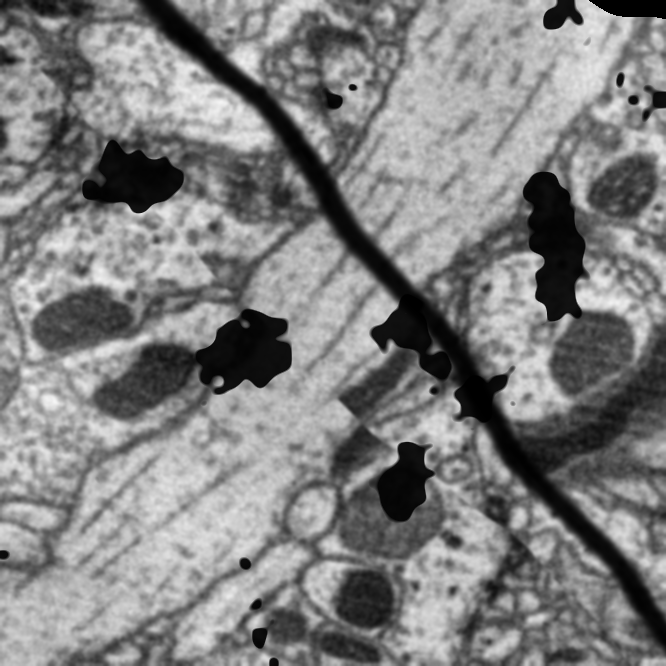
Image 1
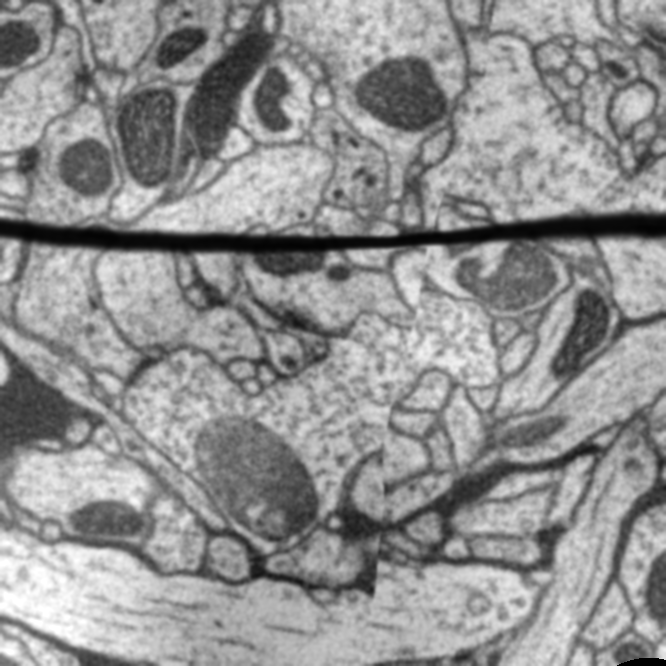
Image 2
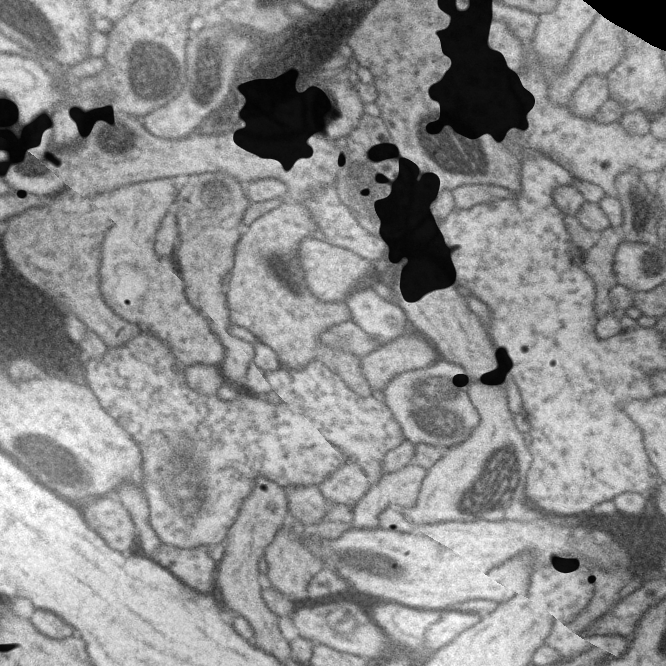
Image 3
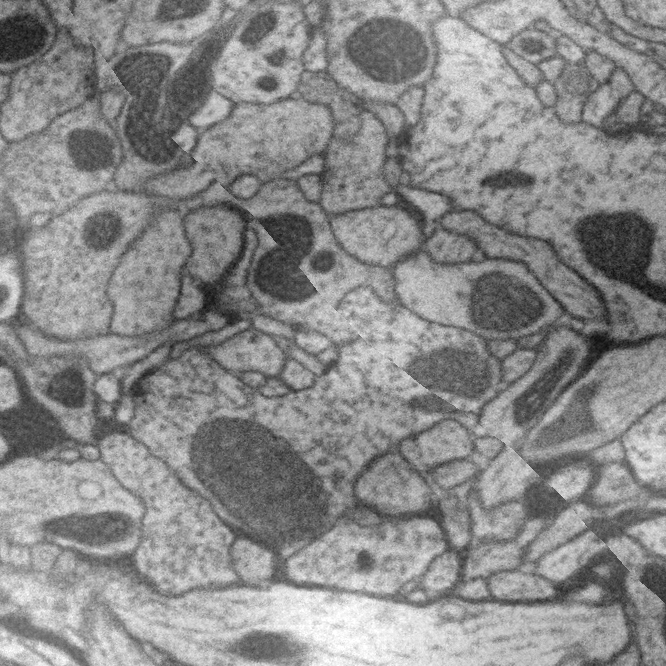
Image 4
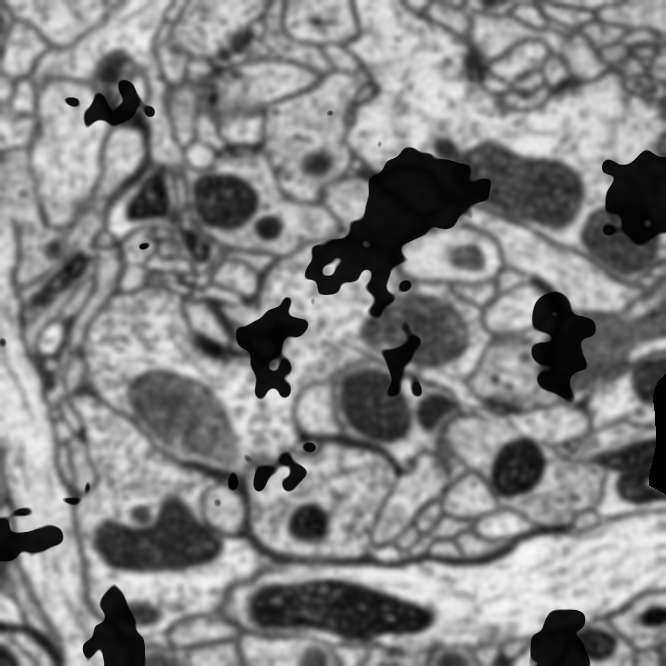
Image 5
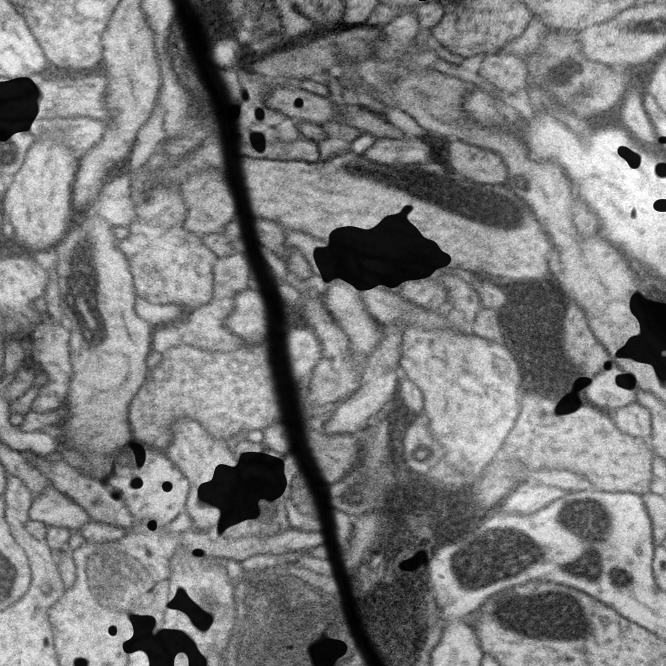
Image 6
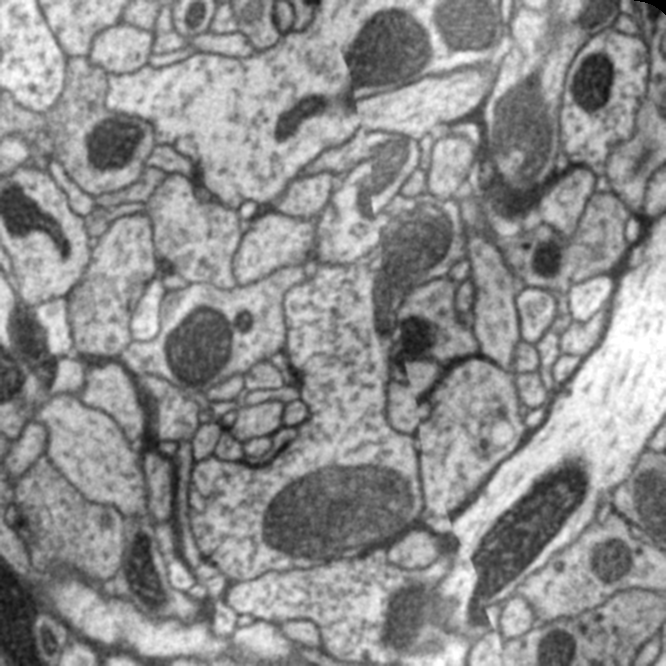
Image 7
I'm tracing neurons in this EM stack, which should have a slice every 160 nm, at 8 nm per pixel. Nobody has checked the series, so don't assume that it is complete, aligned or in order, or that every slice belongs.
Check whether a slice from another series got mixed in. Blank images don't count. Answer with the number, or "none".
1

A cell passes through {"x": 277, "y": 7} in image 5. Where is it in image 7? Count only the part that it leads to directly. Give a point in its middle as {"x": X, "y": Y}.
{"x": 143, "y": 190}

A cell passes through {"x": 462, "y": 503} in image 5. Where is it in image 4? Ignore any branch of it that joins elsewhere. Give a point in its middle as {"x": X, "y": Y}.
{"x": 501, "y": 525}

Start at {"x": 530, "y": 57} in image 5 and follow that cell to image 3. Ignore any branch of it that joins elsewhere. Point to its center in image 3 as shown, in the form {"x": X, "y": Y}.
{"x": 597, "y": 261}

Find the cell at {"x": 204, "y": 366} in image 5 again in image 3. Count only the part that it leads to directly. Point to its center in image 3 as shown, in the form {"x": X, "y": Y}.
{"x": 201, "y": 454}

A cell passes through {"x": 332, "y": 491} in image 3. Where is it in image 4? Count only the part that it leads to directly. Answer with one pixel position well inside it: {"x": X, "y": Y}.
{"x": 447, "y": 441}

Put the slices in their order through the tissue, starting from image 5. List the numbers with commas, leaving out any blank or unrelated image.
5, 7, 4, 2, 3, 6

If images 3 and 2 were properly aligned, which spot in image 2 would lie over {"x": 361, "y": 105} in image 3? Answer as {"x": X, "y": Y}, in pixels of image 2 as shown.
{"x": 303, "y": 102}

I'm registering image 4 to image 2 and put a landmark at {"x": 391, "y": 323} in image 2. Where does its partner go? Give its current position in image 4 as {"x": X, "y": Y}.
{"x": 378, "y": 311}

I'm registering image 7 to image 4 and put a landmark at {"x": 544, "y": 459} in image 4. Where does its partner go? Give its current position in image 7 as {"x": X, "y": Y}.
{"x": 529, "y": 234}

